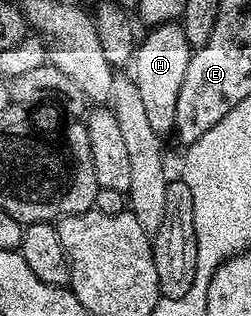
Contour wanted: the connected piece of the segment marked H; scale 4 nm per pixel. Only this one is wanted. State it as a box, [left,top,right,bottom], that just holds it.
[130,21,193,136]

